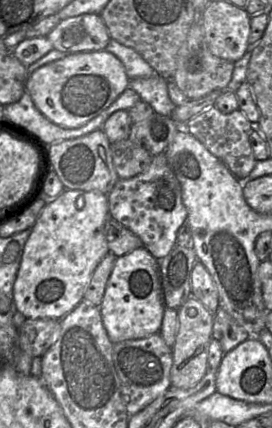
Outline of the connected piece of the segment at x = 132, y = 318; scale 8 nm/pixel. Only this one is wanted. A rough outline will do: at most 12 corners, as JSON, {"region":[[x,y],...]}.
{"region":[[116,258],[99,310],[113,344],[160,331],[159,261]]}

